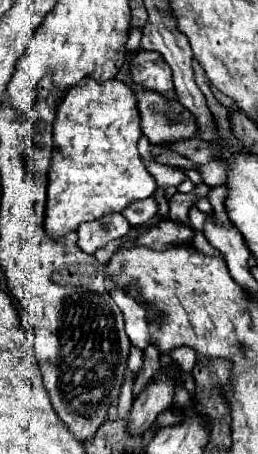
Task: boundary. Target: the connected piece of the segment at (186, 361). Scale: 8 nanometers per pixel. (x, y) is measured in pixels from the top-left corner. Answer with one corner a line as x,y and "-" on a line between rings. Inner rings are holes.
180,347
170,354
172,359
179,365
182,372
191,374
196,365
195,351
189,347

